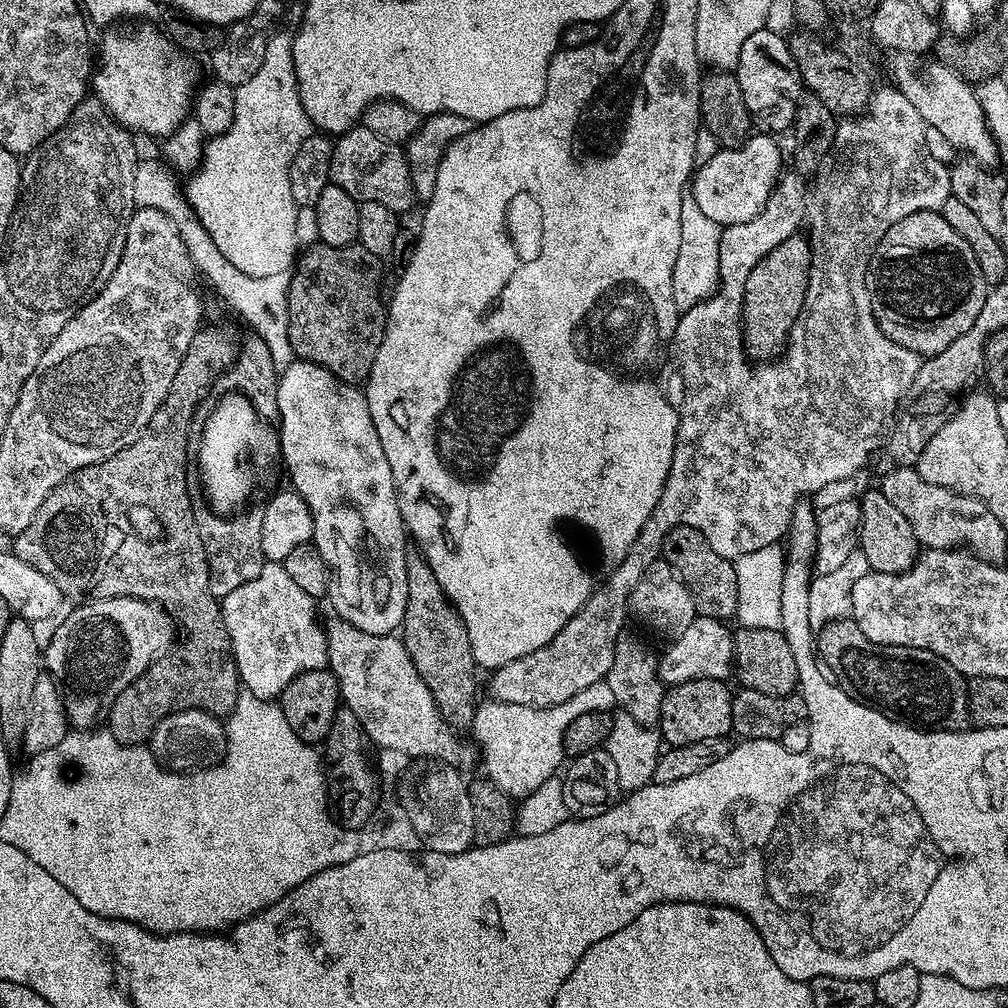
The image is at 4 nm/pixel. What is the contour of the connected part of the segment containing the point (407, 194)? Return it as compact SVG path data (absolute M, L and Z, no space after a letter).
M363 126L352 128L335 141L330 182L346 190L360 203L382 202L382 206L397 214L404 214L404 211L414 204L412 179L405 149L401 145L378 138L378 134Z

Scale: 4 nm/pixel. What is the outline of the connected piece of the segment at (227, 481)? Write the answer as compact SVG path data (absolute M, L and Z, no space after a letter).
M224 394L204 424L204 437L200 440L200 480L213 504L209 505L217 513L232 514L228 512L243 509L260 480L259 472L266 471L272 459L277 459L277 433L256 412L259 412L257 405L247 396Z

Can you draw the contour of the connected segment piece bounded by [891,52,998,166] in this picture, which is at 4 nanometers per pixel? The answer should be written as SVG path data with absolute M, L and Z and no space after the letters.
M897 52L891 57L891 83L922 114L924 123L935 129L951 142L956 150L978 164L992 166L997 163L996 143L988 129L982 106L976 97L976 88L957 72L935 58L925 58L919 52Z

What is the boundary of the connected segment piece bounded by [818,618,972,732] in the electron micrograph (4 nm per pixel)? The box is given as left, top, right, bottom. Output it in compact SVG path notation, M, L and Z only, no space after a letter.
M847 618L835 620L819 629L818 656L823 667L831 673L846 695L877 708L880 712L891 716L893 720L938 732L967 732L972 724L968 680L958 670L954 670L954 666L950 666L946 658L938 658L938 654L930 650L875 644L870 642L870 638L866 638L866 634L862 634L855 620Z

